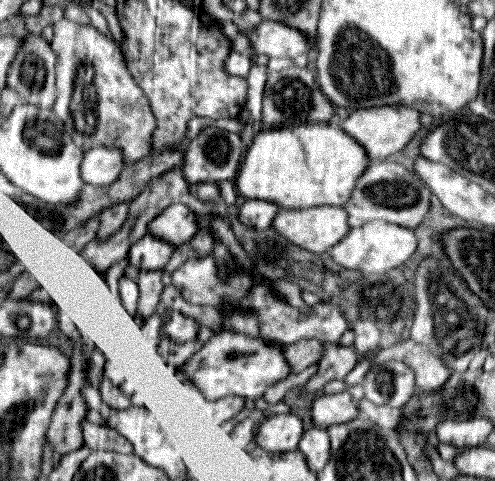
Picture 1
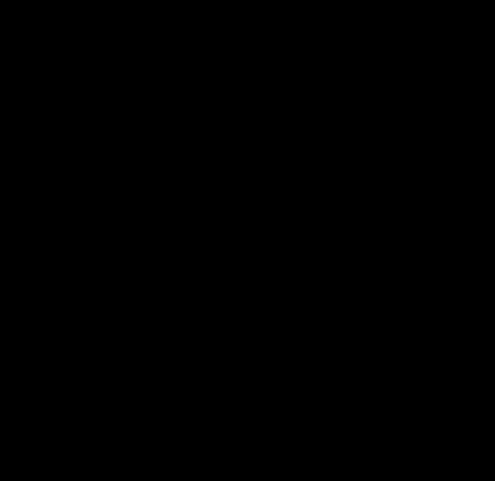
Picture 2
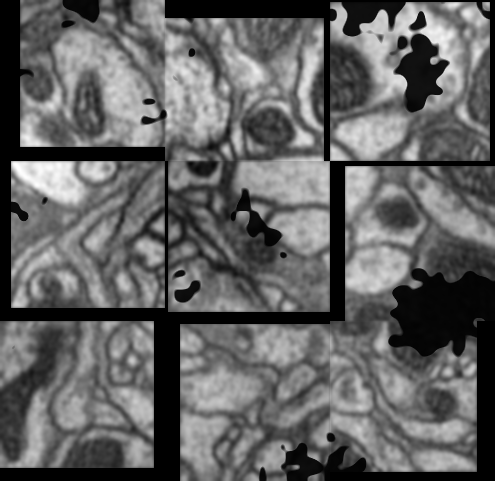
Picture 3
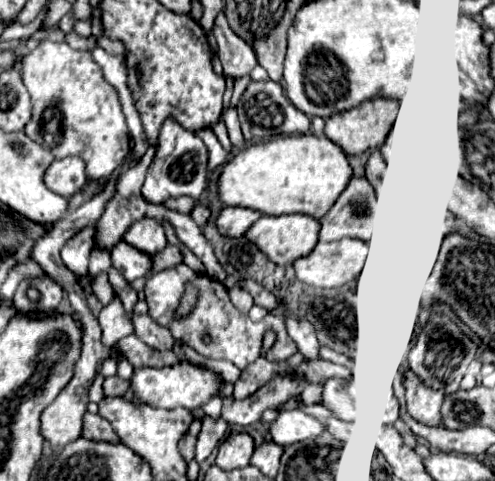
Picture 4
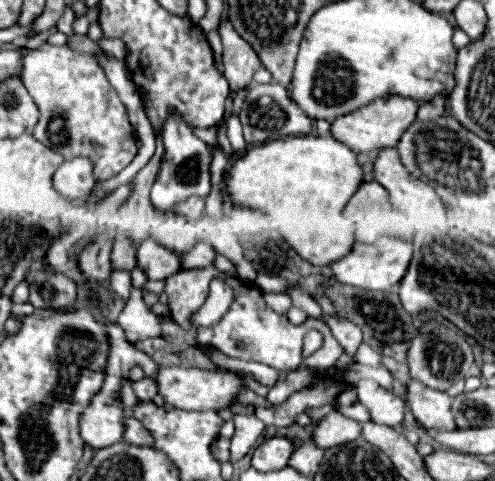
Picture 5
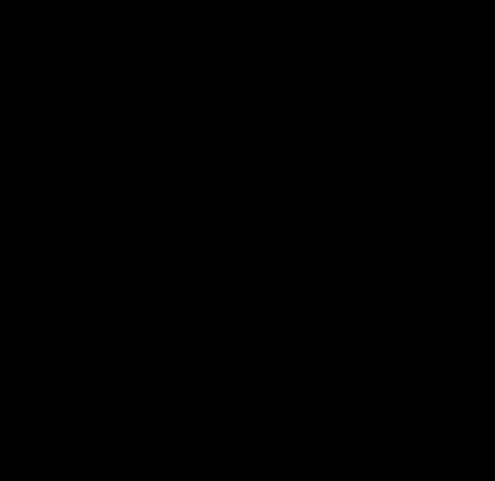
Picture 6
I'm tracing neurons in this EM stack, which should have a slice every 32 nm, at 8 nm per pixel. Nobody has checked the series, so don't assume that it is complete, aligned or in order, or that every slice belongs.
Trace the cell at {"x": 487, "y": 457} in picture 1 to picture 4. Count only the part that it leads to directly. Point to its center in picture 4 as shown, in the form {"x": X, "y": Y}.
{"x": 451, "y": 469}

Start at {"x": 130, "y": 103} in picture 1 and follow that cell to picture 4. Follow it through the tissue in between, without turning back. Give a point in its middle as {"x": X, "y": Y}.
{"x": 91, "y": 124}

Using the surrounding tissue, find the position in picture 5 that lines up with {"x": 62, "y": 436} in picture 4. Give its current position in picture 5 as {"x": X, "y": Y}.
{"x": 98, "y": 438}

